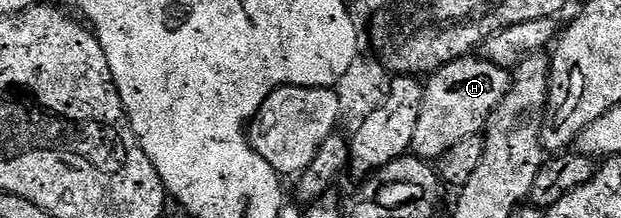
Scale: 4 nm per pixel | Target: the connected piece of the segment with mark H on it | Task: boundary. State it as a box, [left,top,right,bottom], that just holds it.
[413,56,512,160]

